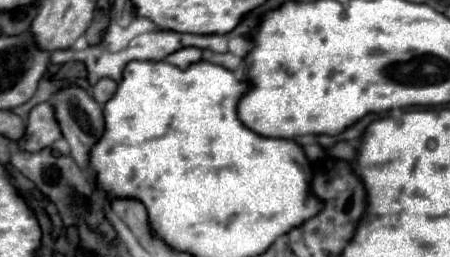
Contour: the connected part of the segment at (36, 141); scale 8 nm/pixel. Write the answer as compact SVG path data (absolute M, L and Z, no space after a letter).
M42 102L32 108L28 116L26 136L18 142L18 148L26 152L38 152L42 148L50 148L60 138L62 132L54 116L54 106L50 102Z

